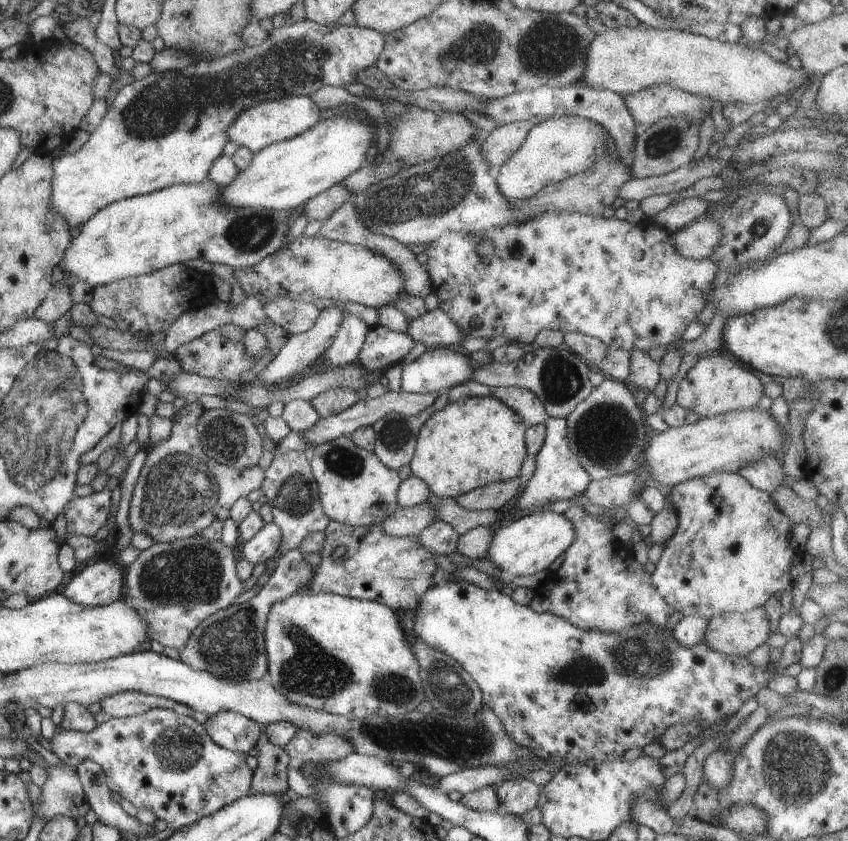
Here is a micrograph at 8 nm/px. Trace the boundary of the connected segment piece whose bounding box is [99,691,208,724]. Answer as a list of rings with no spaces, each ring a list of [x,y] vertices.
[[[137,691],[116,692],[111,696],[107,696],[107,698],[103,698],[99,704],[101,710],[112,717],[128,717],[134,714],[141,714],[150,708],[162,708],[192,718],[199,724],[203,724],[208,719],[206,714],[195,712],[195,710],[184,704],[165,697],[148,695]]]

